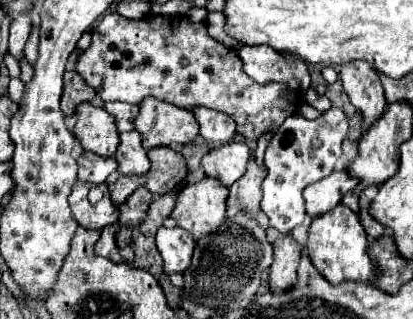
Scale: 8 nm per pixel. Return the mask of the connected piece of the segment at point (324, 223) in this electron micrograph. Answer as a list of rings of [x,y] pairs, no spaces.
[[[343,203],[311,221],[305,245],[311,263],[317,267],[317,271],[321,271],[321,275],[325,275],[325,279],[329,279],[329,283],[339,283],[345,279],[369,281],[375,275],[373,263],[369,263],[369,255],[365,255],[367,235],[359,223],[357,213],[353,213]]]

